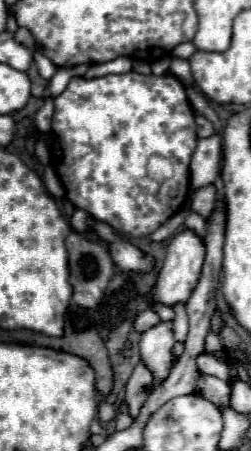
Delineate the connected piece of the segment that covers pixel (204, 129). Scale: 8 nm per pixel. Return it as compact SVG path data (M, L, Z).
M197 114L195 116L195 122L197 122L197 136L199 138L209 138L213 134L213 124L205 116Z

